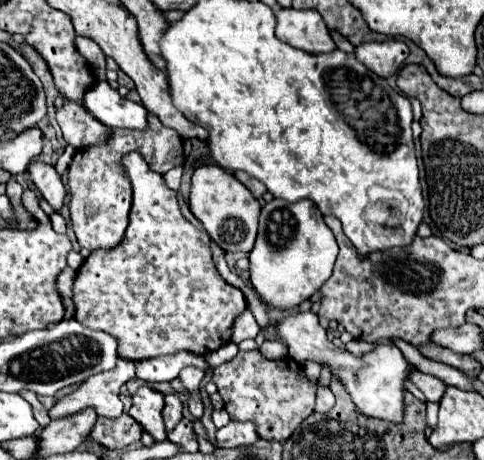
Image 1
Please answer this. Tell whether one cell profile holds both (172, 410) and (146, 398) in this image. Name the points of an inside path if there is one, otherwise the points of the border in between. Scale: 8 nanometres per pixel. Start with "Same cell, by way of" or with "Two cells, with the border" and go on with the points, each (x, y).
Two cells, with the border (164, 395), (165, 405), (162, 409), (162, 415), (167, 432)

